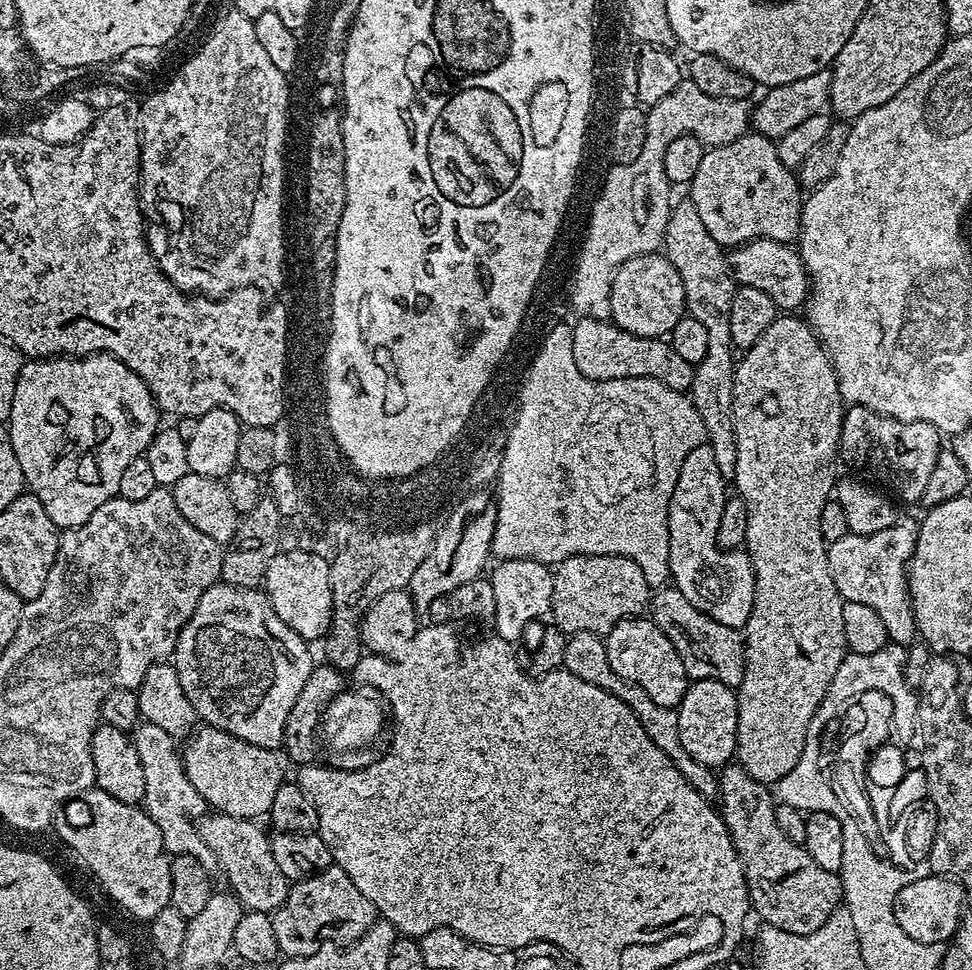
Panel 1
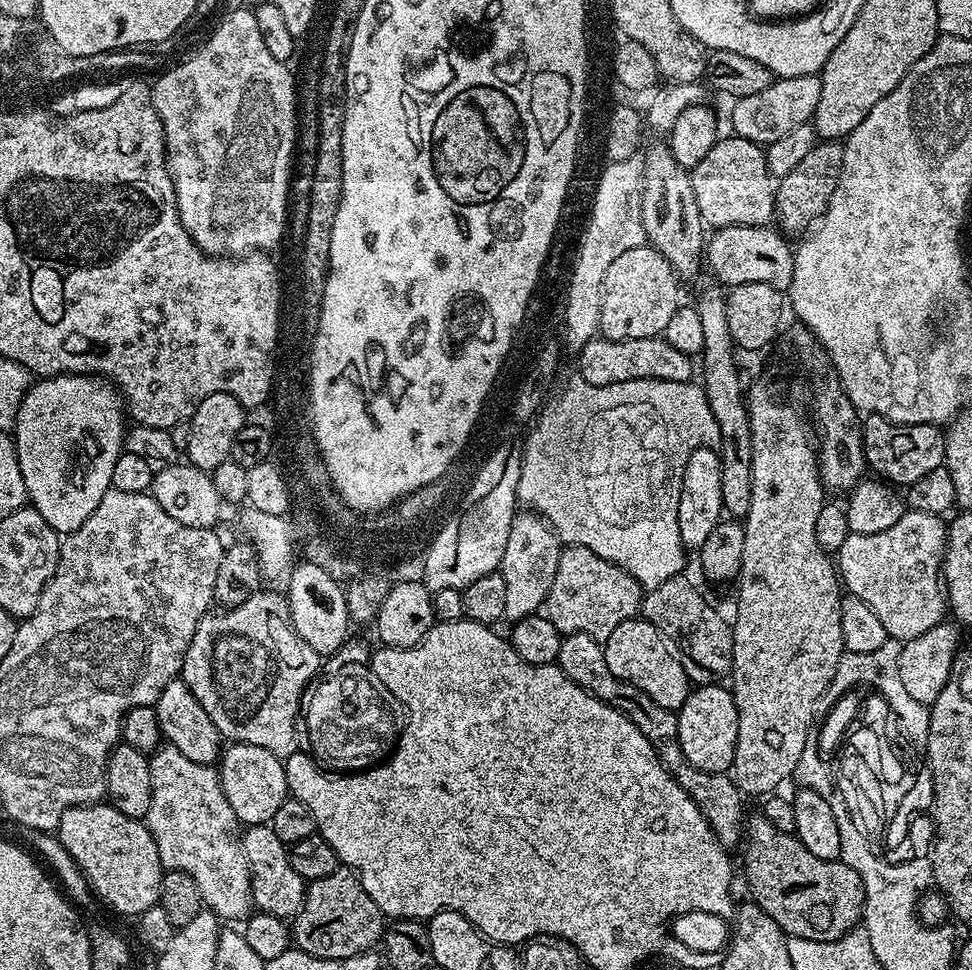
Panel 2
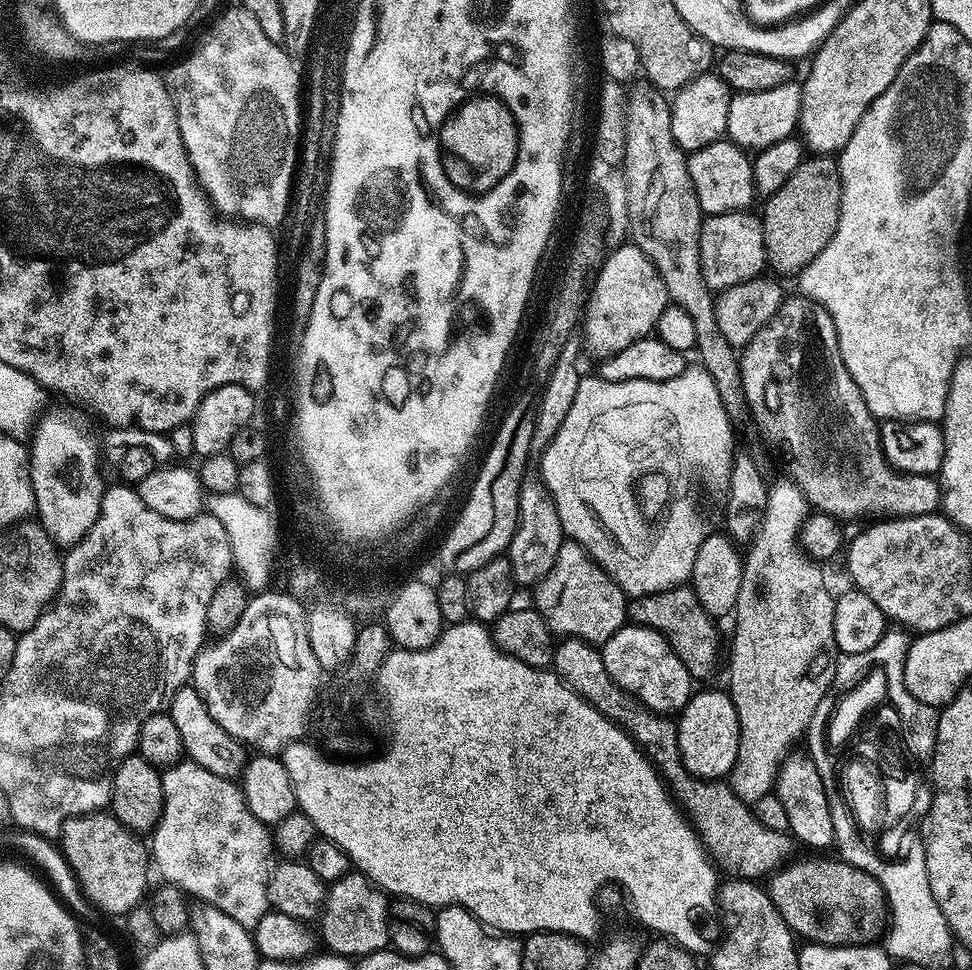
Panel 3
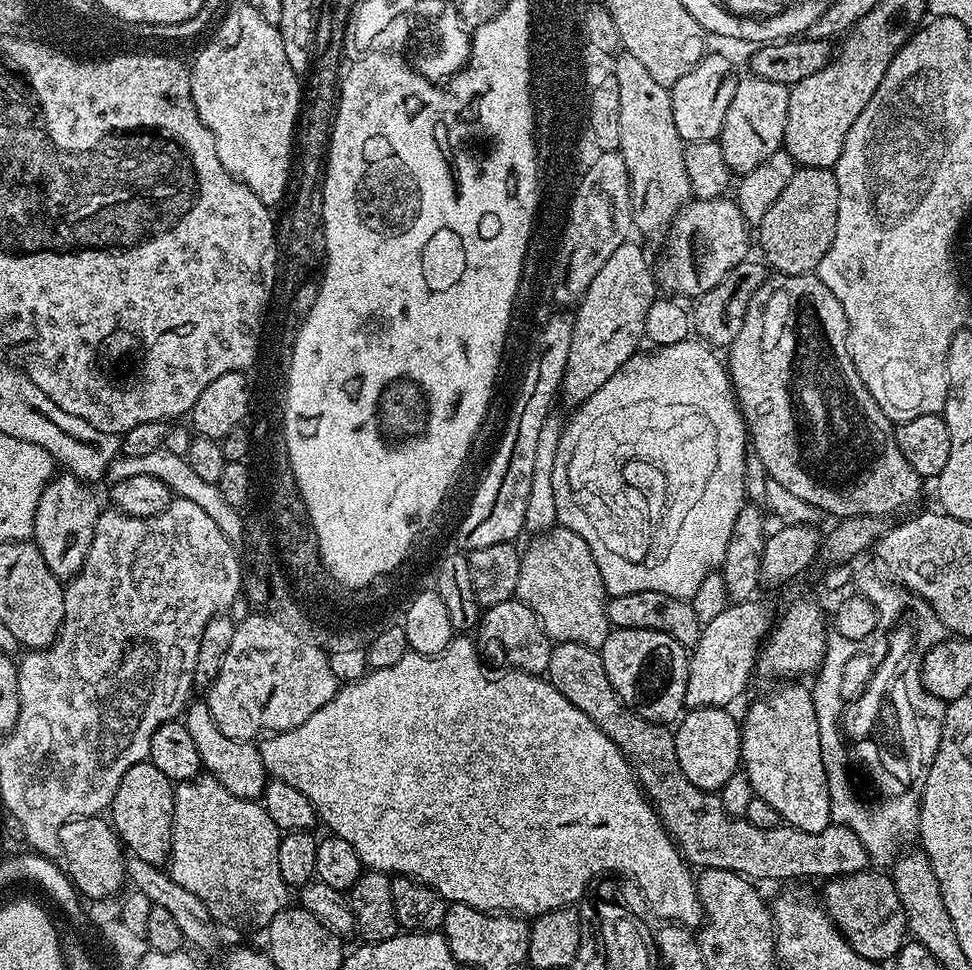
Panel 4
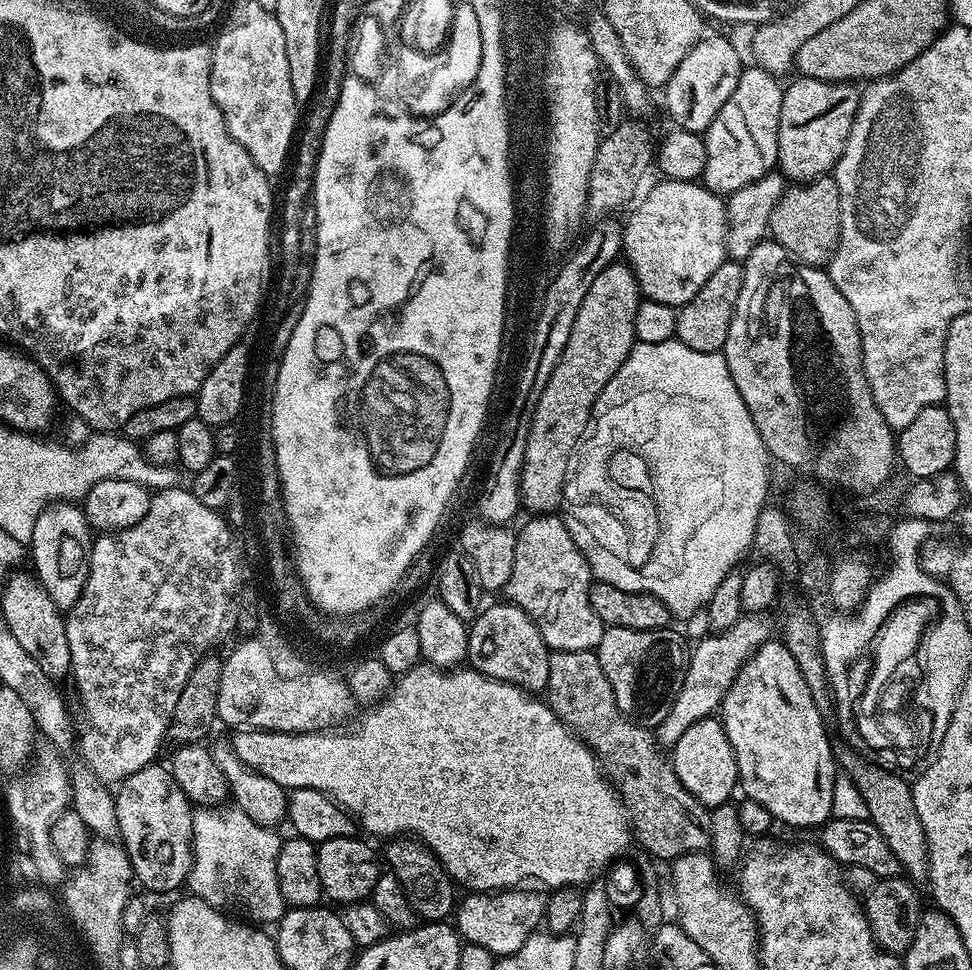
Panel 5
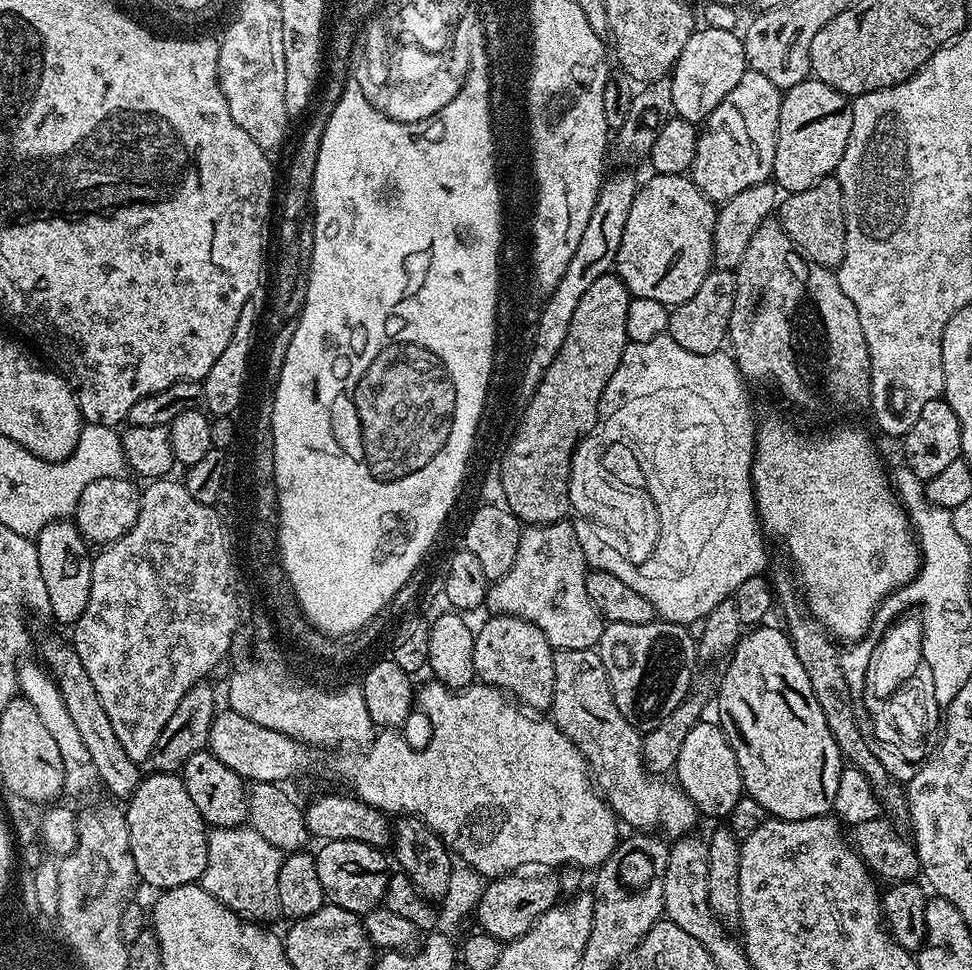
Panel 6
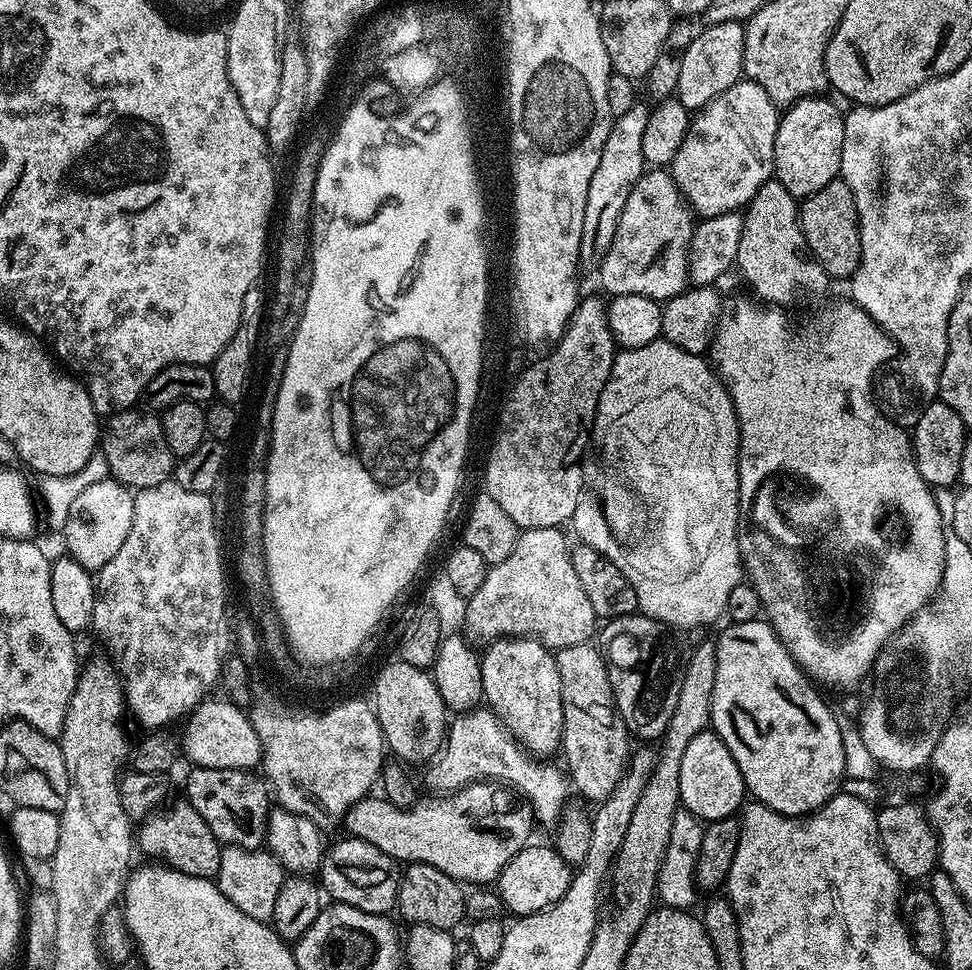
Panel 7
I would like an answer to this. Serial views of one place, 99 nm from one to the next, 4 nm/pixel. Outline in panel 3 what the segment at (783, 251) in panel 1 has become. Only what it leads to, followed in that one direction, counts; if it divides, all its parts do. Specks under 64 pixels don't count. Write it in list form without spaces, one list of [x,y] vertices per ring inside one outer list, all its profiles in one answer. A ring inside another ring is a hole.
[[[745,210],[703,217],[700,225],[700,254],[708,288],[723,290],[752,280],[765,271],[768,255],[764,249],[764,225],[759,215],[752,214]]]

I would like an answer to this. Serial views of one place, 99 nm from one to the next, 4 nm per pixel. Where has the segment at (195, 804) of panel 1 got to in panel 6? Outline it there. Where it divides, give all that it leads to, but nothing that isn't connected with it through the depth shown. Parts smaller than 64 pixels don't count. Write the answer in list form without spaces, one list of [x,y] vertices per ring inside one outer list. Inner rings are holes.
[[[251,826],[238,828],[212,828],[208,833],[208,861],[206,870],[198,881],[218,902],[222,902],[232,912],[237,912],[245,920],[268,922],[264,920],[281,919],[280,903],[278,902],[278,870],[282,866],[285,853],[279,852],[262,834],[258,834]]]

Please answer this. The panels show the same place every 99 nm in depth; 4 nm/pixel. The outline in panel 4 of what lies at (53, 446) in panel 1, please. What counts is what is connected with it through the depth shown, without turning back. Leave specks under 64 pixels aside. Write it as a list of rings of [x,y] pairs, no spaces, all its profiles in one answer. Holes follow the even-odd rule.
[[[71,474],[53,475],[38,498],[38,510],[34,514],[34,543],[40,548],[47,566],[59,578],[71,578],[86,562],[90,542],[94,538],[94,526],[102,508],[96,505],[92,492],[85,481]]]

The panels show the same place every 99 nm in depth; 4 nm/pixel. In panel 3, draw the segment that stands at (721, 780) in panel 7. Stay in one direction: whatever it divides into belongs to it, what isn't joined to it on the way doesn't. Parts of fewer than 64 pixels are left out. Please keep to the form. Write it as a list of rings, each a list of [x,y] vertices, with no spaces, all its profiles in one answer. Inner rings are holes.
[[[697,691],[688,699],[688,705],[679,713],[676,725],[680,757],[690,770],[690,774],[702,780],[719,780],[727,777],[734,766],[734,758],[738,758],[738,714],[734,710],[734,702],[727,691]]]

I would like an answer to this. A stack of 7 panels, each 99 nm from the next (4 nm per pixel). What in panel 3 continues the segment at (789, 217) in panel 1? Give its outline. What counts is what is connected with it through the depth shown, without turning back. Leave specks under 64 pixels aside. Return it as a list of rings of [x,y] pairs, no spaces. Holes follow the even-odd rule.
[[[721,138],[710,142],[710,146],[702,146],[702,150],[687,153],[687,157],[690,182],[694,186],[694,194],[698,194],[701,213],[717,216],[753,207],[752,160],[745,149],[727,138]]]

